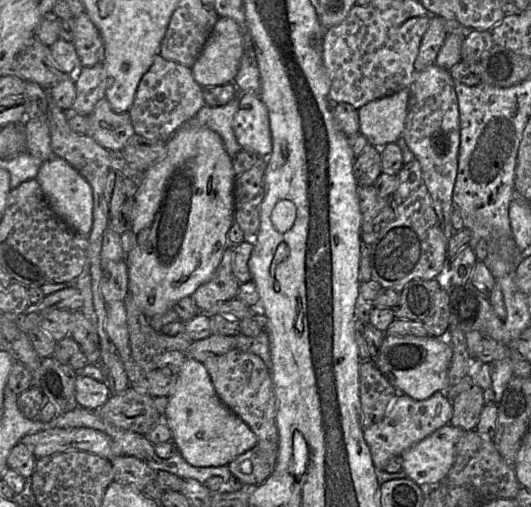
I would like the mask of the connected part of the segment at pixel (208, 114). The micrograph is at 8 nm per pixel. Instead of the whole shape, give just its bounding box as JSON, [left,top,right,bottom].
[189,98,242,159]

